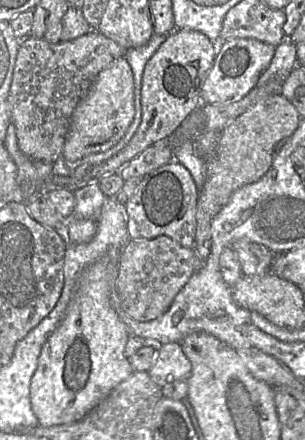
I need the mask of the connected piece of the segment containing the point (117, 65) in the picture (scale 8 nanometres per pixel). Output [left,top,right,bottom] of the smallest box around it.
[62,57,135,161]

